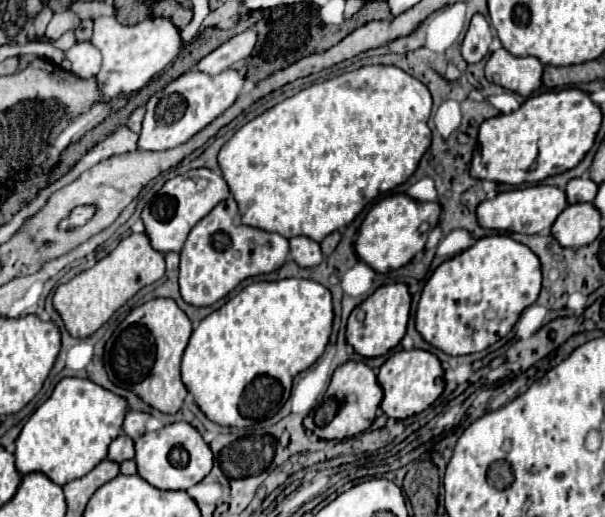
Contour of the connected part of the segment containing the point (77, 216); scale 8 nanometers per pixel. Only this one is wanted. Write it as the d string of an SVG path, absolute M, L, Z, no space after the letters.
M94 206L74 208L70 212L70 216L60 222L60 228L76 228L76 226L82 226L82 224L86 224L92 218L92 212L94 212Z

